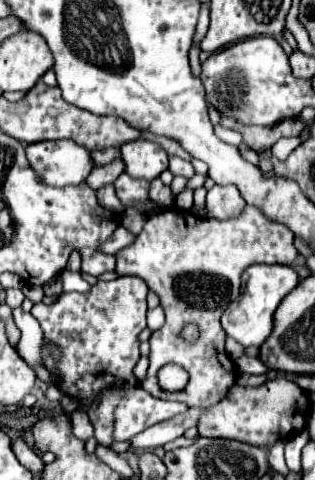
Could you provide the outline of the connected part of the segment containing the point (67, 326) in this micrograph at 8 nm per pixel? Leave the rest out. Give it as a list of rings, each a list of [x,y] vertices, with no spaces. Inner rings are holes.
[[[120,276],[112,282],[98,282],[90,292],[62,294],[56,304],[36,304],[30,312],[44,330],[42,360],[44,366],[58,376],[60,390],[82,402],[92,404],[100,394],[118,394],[120,404],[114,410],[114,434],[116,442],[130,440],[134,434],[148,426],[170,420],[176,414],[188,410],[182,402],[158,400],[142,390],[134,376],[136,358],[140,358],[138,336],[146,328],[146,282],[136,276]],[[50,344],[60,350],[60,358],[52,356]]]

